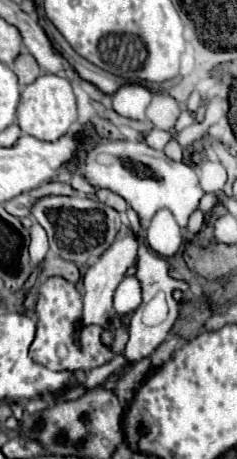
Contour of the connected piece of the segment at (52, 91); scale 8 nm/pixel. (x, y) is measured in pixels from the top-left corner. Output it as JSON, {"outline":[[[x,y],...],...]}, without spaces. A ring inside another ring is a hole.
{"outline":[[[41,75],[31,85],[23,87],[21,101],[17,107],[19,127],[25,135],[41,141],[57,141],[69,133],[71,125],[77,121],[77,105],[71,83],[57,75]]]}

